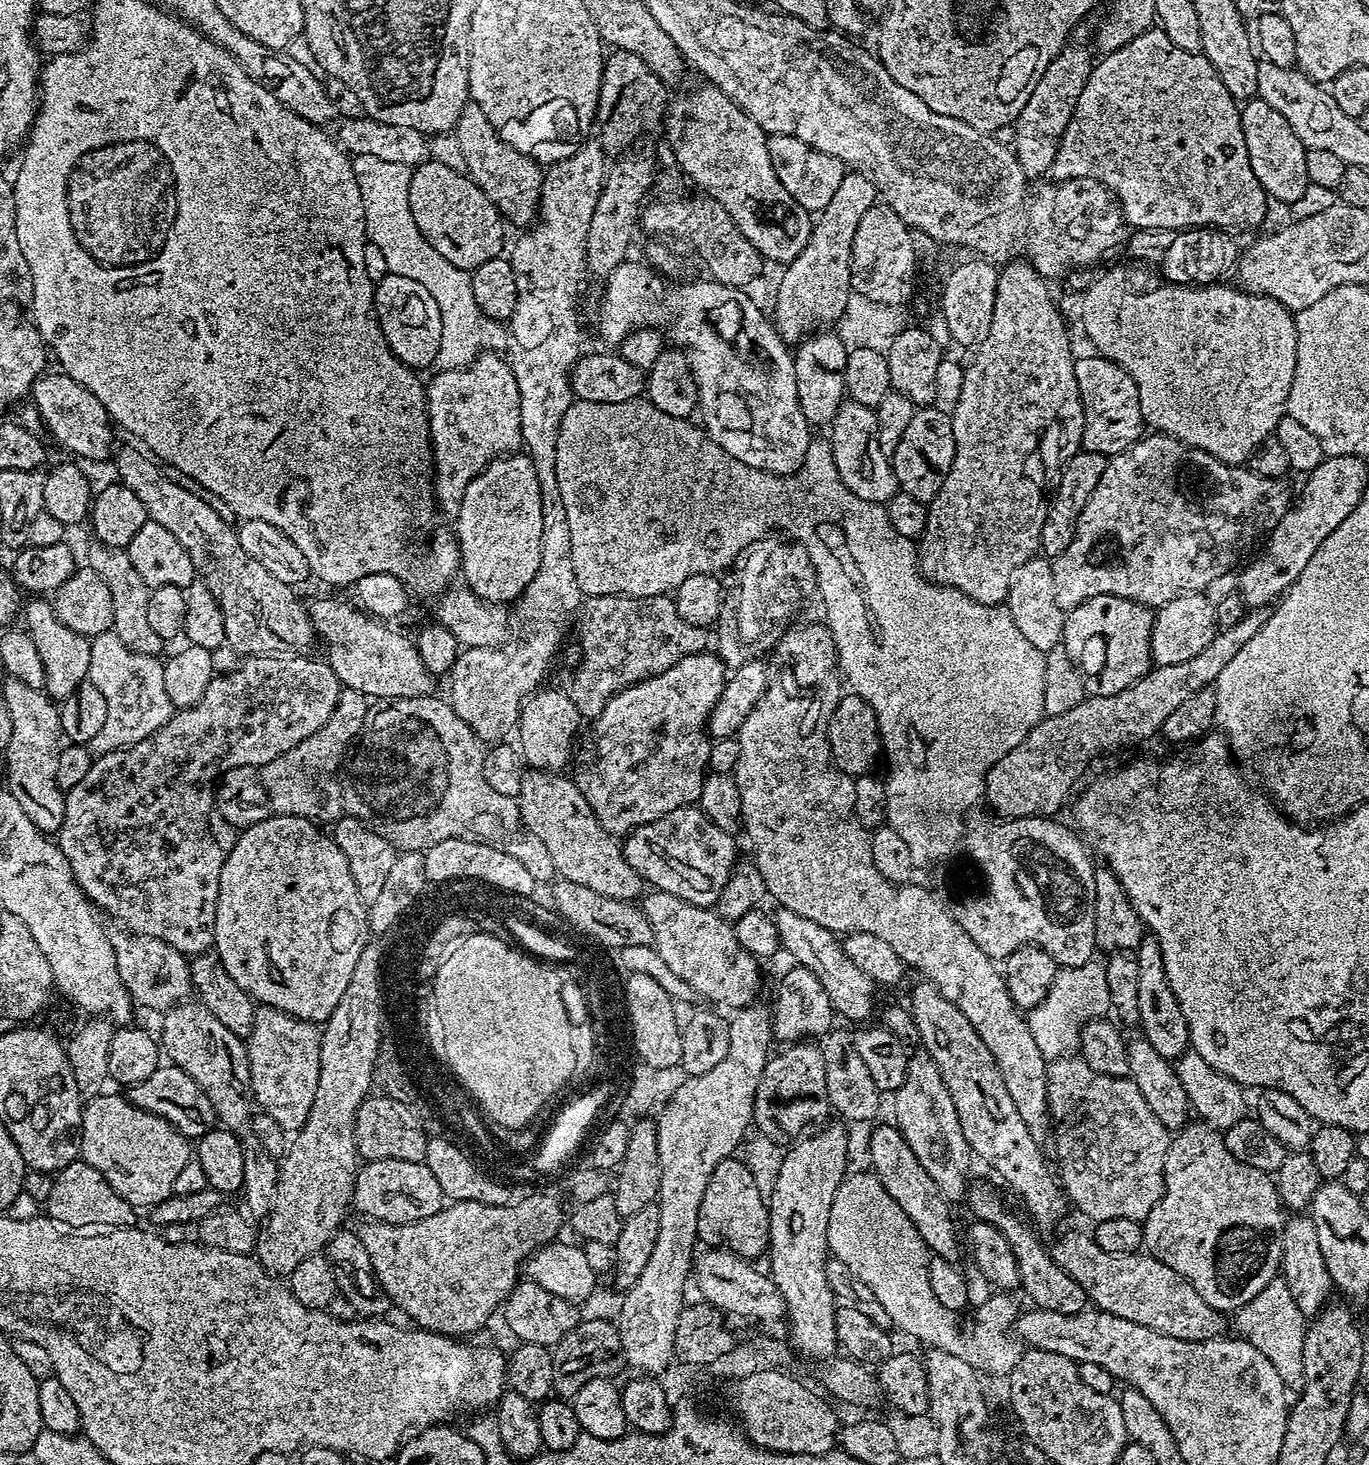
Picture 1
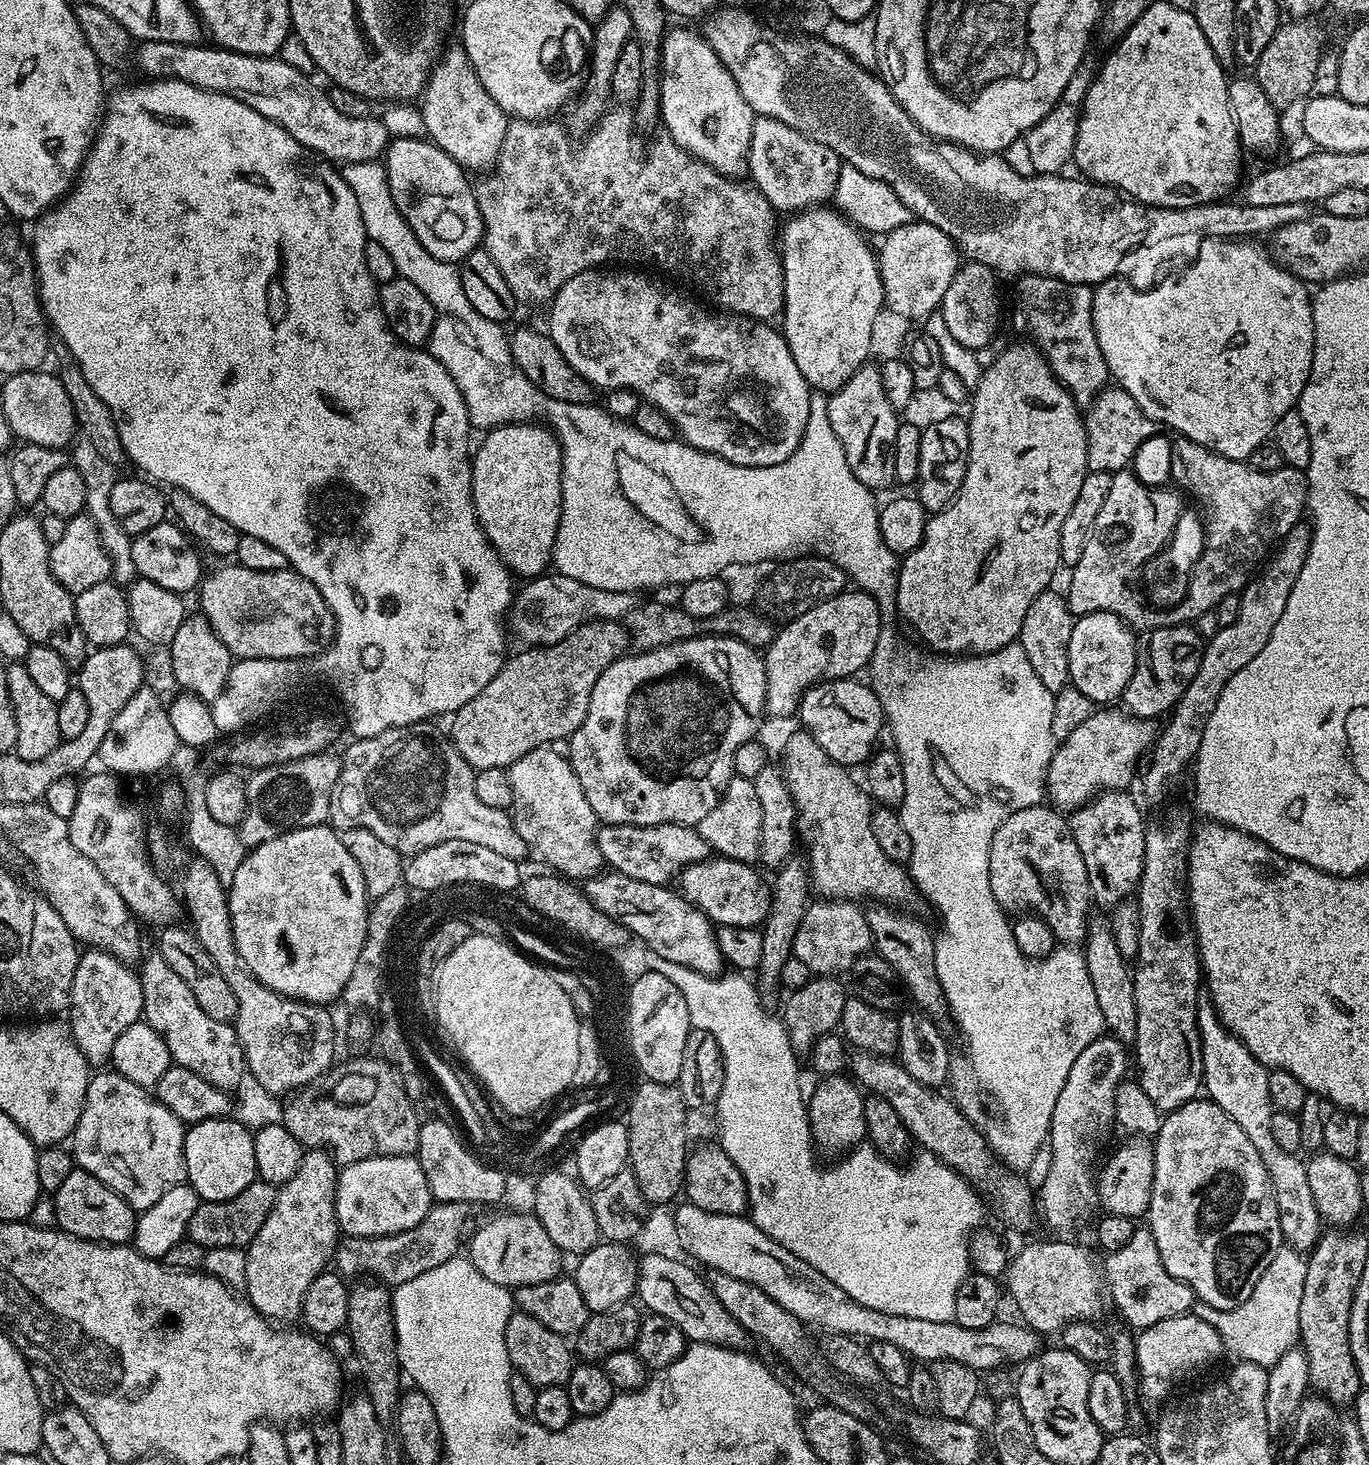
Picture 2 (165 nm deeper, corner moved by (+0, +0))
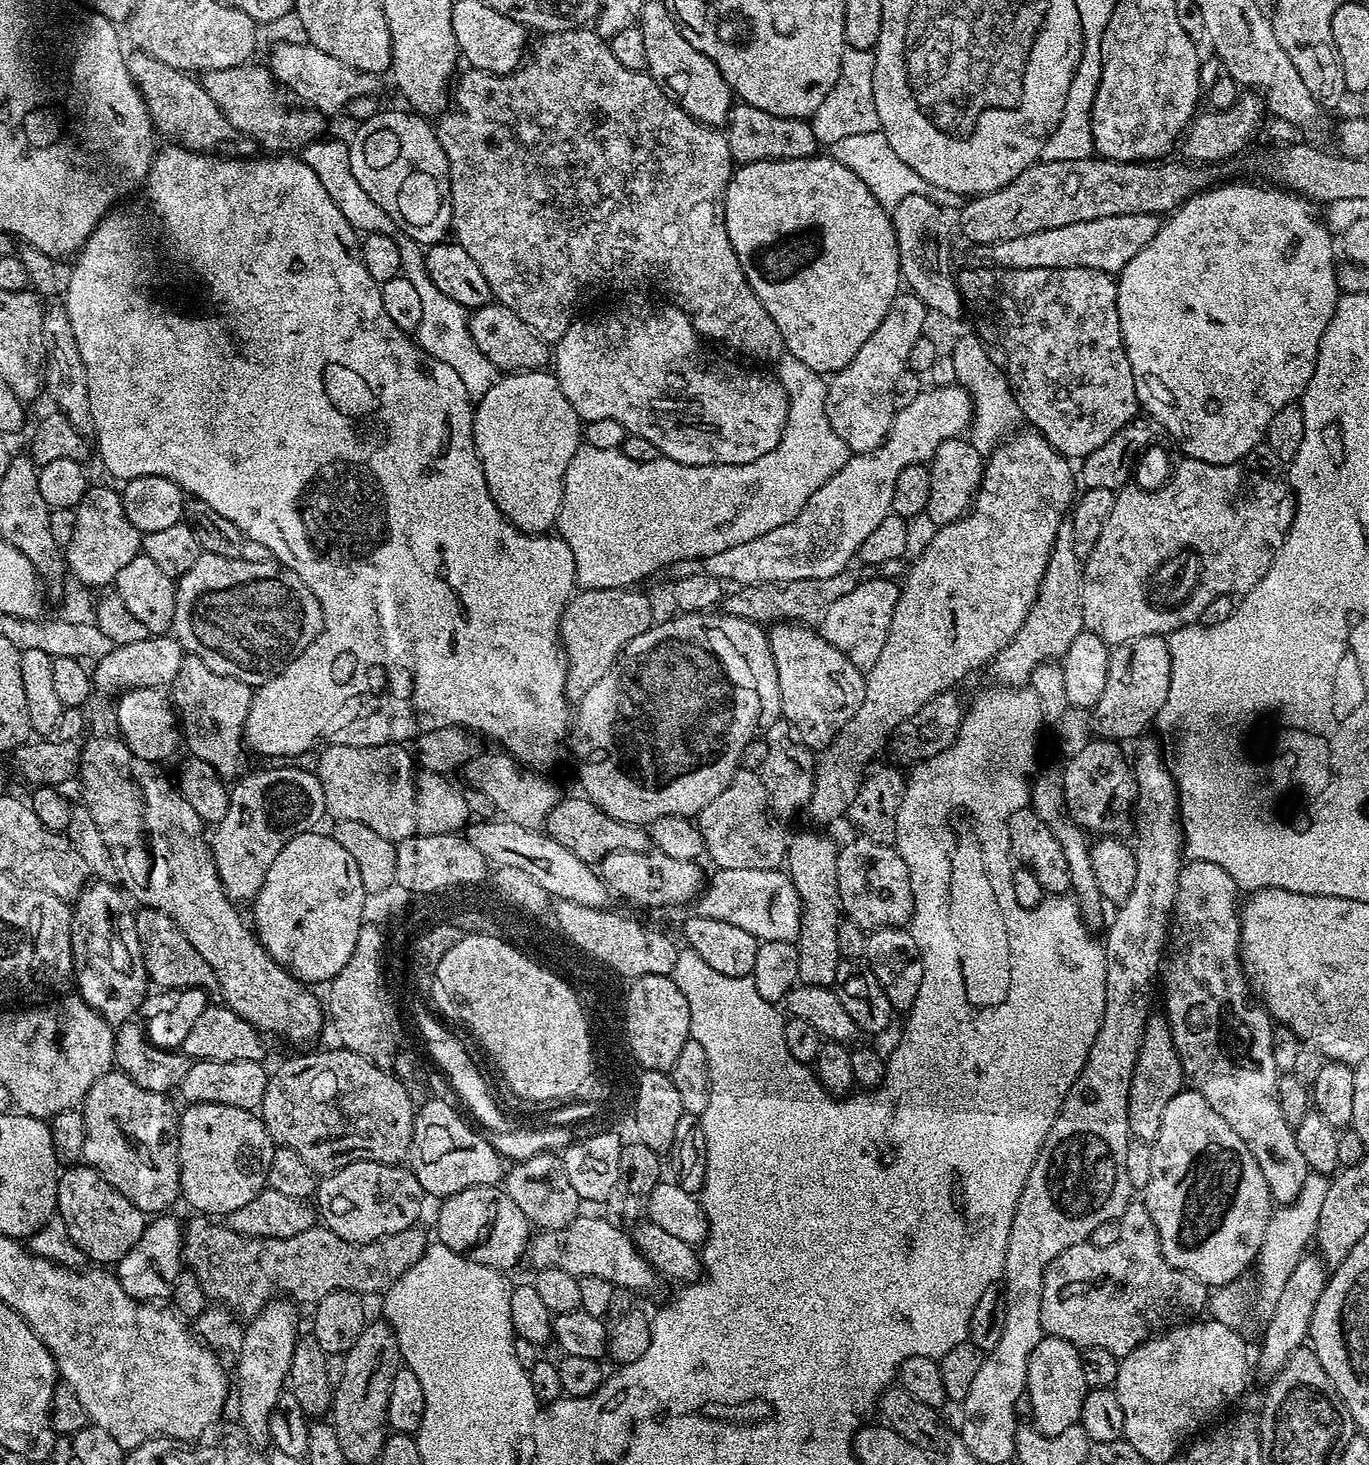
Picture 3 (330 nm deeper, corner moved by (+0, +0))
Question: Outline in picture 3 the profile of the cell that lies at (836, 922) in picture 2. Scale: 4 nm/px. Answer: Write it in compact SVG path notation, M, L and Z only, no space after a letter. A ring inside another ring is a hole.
M716 868L707 877L704 891L694 904L697 916L718 918L718 922L731 922L733 926L754 934L761 942L793 943L800 935L800 895L787 871L774 870L726 870Z

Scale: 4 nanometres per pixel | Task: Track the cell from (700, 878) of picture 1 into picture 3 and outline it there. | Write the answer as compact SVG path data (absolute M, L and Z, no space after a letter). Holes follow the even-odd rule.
M575 794L569 798L561 798L550 810L546 821L546 831L570 854L578 854L578 858L589 862L599 862L606 854L614 854L616 850L638 850L647 852L650 848L650 836L639 824L618 822L618 818L610 818L594 802L583 795Z

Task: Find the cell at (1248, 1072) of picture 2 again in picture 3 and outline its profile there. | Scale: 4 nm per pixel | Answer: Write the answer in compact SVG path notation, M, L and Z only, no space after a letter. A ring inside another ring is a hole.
M1188 860L1181 867L1178 894L1174 898L1162 957L1162 1012L1167 1016L1174 1034L1174 1046L1191 1091L1202 1094L1202 1098L1206 1098L1206 1102L1210 1102L1210 1106L1214 1106L1222 1118L1226 1118L1227 1124L1234 1126L1234 1134L1238 1134L1238 1138L1246 1142L1250 1154L1254 1154L1254 1162L1258 1162L1258 1170L1262 1170L1262 1178L1266 1178L1273 1201L1281 1206L1294 1202L1302 1191L1302 1184L1310 1169L1306 1158L1302 1158L1302 1150L1298 1150L1294 1128L1288 1124L1279 1105L1279 1075L1272 1049L1274 1021L1268 1009L1250 995L1244 963L1240 961L1241 900L1241 889L1236 887L1234 878L1230 878L1222 866L1205 860Z

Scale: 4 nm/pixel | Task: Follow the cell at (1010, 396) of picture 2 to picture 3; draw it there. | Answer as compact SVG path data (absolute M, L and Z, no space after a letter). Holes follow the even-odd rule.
M1022 431L1008 436L987 457L980 489L976 491L968 513L933 531L936 533L913 562L908 577L902 580L900 601L894 608L894 618L890 618L886 646L882 646L878 662L866 670L862 706L858 706L858 714L854 714L854 718L850 718L844 729L819 753L814 790L806 809L806 815L816 823L813 825L832 824L847 813L854 802L854 794L858 794L864 781L866 769L873 763L871 760L887 749L895 728L918 714L930 698L955 689L959 680L966 679L983 664L984 667L991 665L1014 634L1022 630L1046 574L1058 526L1066 523L1078 496L1078 476L1073 461L1054 450L1041 432Z

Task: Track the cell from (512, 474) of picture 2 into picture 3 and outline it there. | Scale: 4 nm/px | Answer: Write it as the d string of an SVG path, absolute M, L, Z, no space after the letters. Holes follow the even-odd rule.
M548 370L538 372L510 372L501 375L494 381L490 390L484 396L479 397L472 414L472 437L476 443L476 452L480 455L480 465L484 471L486 486L490 490L490 498L498 506L500 513L518 530L529 534L544 534L555 525L560 513L562 494L564 493L564 475L574 458L574 454L580 449L582 443L580 427L582 427L581 418L574 410L574 406L570 406L570 398L566 398L566 394L562 394L560 383L557 382L555 375Z

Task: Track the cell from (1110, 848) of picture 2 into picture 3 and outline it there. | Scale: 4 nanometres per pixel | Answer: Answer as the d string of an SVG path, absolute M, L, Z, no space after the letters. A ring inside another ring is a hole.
M1093 738L1091 742L1078 754L1067 757L1064 768L1064 780L1062 787L1064 790L1064 801L1068 807L1068 812L1074 818L1074 822L1085 833L1095 834L1097 837L1116 836L1124 827L1129 827L1134 816L1134 801L1136 798L1136 779L1132 774L1132 765L1129 757L1124 757L1124 752L1119 743L1114 740L1103 738Z

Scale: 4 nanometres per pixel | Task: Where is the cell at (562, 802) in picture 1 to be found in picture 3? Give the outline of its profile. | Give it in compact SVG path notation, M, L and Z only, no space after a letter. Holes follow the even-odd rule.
M503 750L495 751L481 751L464 765L462 775L468 779L467 783L471 787L480 788L488 795L503 819L513 820L518 826L539 829L547 821L550 810L554 810L562 798L562 792L544 777L547 775L521 764L515 756Z

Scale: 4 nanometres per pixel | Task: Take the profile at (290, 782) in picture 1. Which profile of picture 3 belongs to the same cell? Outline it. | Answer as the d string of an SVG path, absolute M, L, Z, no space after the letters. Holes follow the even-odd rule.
M260 768L257 772L250 772L241 775L231 785L228 793L230 806L226 806L226 818L215 825L213 832L216 833L211 833L210 836L212 860L216 864L218 878L233 902L255 900L258 890L262 890L262 882L266 882L270 862L274 862L274 858L282 854L282 846L286 846L286 842L290 842L290 838L298 834L313 831L319 825L316 823L326 816L322 786L315 771L308 769L307 772L304 768Z

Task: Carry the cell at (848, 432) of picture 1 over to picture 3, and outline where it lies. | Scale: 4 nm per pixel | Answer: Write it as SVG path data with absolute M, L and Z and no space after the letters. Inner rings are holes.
M901 291L886 310L886 318L878 322L878 330L862 342L862 350L840 372L828 380L826 394L826 418L830 418L830 426L834 426L834 434L846 442L849 453L865 454L873 452L888 436L892 428L892 395L894 382L898 382L898 374L908 368L910 350L914 342L925 335L924 323L930 319L925 304L911 292Z

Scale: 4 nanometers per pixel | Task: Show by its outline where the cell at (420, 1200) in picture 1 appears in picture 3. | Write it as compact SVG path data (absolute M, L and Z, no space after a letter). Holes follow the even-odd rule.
M359 1160L317 1183L314 1207L323 1227L338 1238L355 1244L369 1244L413 1227L420 1216L420 1203L426 1193L411 1167Z

